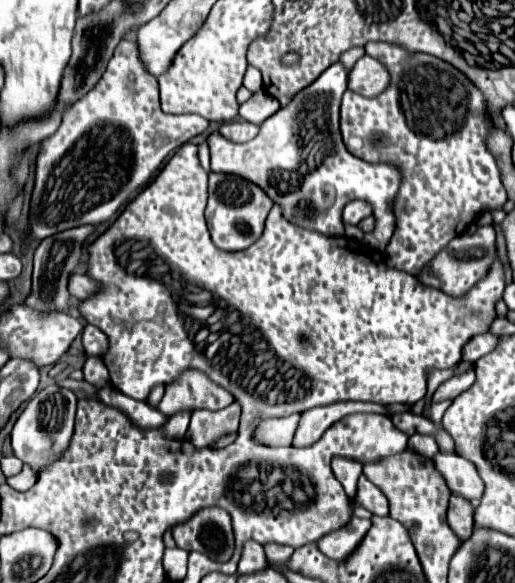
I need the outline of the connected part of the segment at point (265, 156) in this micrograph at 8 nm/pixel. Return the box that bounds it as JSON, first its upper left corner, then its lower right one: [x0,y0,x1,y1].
[210,62,402,250]

